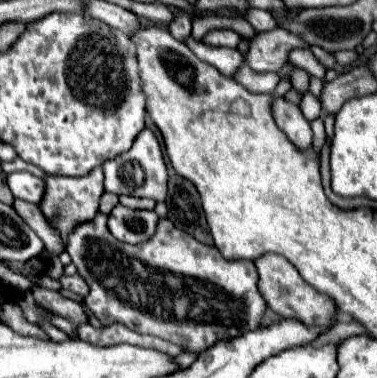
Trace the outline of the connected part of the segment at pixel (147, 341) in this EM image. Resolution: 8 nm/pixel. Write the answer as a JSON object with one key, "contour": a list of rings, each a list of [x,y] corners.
{"contour":[[[113,323],[109,327],[105,327],[105,331],[101,329],[93,329],[91,325],[81,325],[79,327],[79,339],[81,341],[89,341],[93,345],[117,345],[117,343],[129,343],[129,345],[137,345],[137,347],[147,347],[147,349],[155,349],[155,351],[163,351],[169,357],[179,355],[179,347],[173,343],[165,343],[165,339],[157,339],[153,335],[141,335],[131,331],[129,327],[121,325],[121,323]]]}

